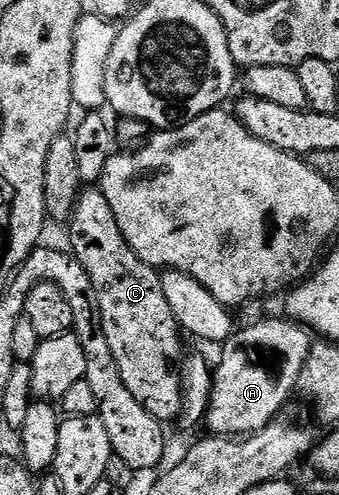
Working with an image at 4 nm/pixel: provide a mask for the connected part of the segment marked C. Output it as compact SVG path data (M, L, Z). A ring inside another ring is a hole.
M85 188L73 218L67 223L70 232L70 248L72 253L83 264L87 276L91 276L91 284L95 284L95 296L99 296L99 312L103 320L103 336L107 336L107 344L111 344L111 356L115 356L115 364L119 368L119 376L123 376L123 384L127 384L131 396L155 416L163 424L170 424L182 417L185 409L185 379L183 367L187 362L185 346L181 343L183 330L178 325L171 305L163 292L161 274L154 267L147 265L127 244L123 232L119 228L119 220L115 220L115 212L111 212L111 204L107 204L107 196L99 188Z

